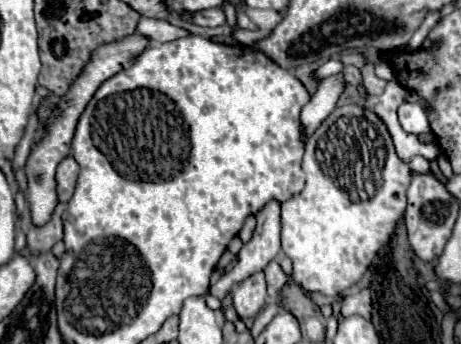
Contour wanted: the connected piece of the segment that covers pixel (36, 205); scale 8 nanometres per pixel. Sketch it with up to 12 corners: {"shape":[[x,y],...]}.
{"shape":[[143,34],[97,46],[27,158],[31,224],[59,202],[55,170],[95,90],[143,54]]}

